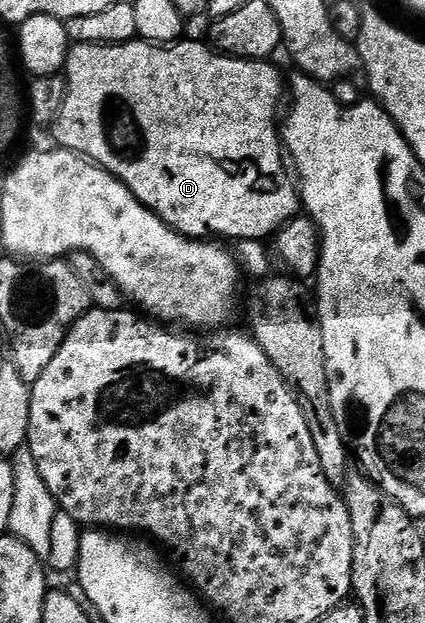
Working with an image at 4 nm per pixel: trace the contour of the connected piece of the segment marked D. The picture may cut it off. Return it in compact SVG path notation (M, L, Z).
M135 39L135 40L132 40L132 41L127 41L127 42L126 42L126 44L125 44L125 45L74 45L74 46L73 46L73 48L71 48L71 50L70 50L70 52L69 52L69 54L68 54L68 56L67 56L67 58L66 58L66 64L65 64L65 66L64 66L64 76L65 76L65 78L66 78L66 80L67 80L67 82L68 82L68 84L67 84L67 87L66 87L66 98L65 98L65 99L64 99L64 103L63 103L63 104L62 104L62 110L60 110L60 112L59 112L59 113L58 113L58 118L56 118L56 119L55 119L55 121L54 121L54 124L53 124L53 126L52 126L52 132L54 132L54 137L55 137L55 139L56 139L56 140L58 140L58 141L55 141L55 142L57 142L57 144L58 144L58 145L59 145L59 146L61 146L61 148L64 148L64 149L68 149L68 150L70 150L70 152L71 152L71 153L77 153L77 154L79 154L79 155L81 155L81 156L83 156L83 157L85 157L85 158L86 158L86 160L88 160L88 161L92 161L92 162L94 162L94 164L96 164L96 165L98 165L98 166L99 166L99 167L100 167L100 168L102 168L102 169L107 169L107 171L108 171L108 172L109 172L109 173L110 173L110 174L111 174L111 175L113 175L113 177L114 177L114 178L115 178L115 179L117 179L117 181L123 181L123 182L124 182L124 183L125 183L125 184L126 184L126 186L128 186L128 187L129 187L129 189L130 189L130 190L131 190L131 191L132 191L132 195L136 195L136 199L140 199L140 203L144 203L144 207L148 207L148 208L149 208L149 209L150 209L150 210L152 210L152 211L153 211L153 213L155 213L155 214L156 214L156 215L157 215L157 216L158 216L158 217L159 217L159 218L160 218L160 220L162 220L162 221L163 221L163 222L164 222L164 223L168 223L168 224L169 224L169 225L170 225L170 227L171 227L171 228L172 228L172 229L175 229L175 230L176 230L176 232L178 232L178 233L182 233L182 234L184 234L184 236L185 236L185 237L193 237L193 238L195 238L195 239L202 239L202 238L205 238L205 237L206 237L206 236L207 236L207 235L213 235L213 236L214 236L214 237L215 237L215 238L218 238L218 239L226 239L226 238L222 238L222 237L234 237L234 238L233 238L233 240L234 240L234 241L235 241L235 242L240 242L240 241L244 241L244 240L256 240L256 241L262 241L262 240L263 240L263 239L267 239L267 238L266 238L266 237L270 237L270 238L273 238L273 237L274 237L274 236L275 236L275 234L277 234L277 232L278 232L278 230L279 230L279 229L281 229L281 228L282 228L282 226L283 226L283 225L285 225L285 224L286 224L286 222L287 222L287 221L292 221L292 220L294 220L294 218L295 218L295 217L297 217L297 216L299 216L299 213L300 213L300 189L299 189L299 186L298 186L298 185L297 185L297 184L296 184L296 181L295 181L295 178L294 178L294 177L293 177L293 176L292 176L292 173L291 173L291 170L290 170L290 169L289 169L289 168L288 168L288 165L287 165L287 162L286 162L286 161L285 161L285 160L284 160L284 141L283 141L283 138L282 138L282 137L281 137L281 136L280 136L280 125L279 125L279 122L278 122L278 125L277 125L277 123L276 123L276 122L274 122L274 112L276 112L276 111L277 111L277 109L278 109L278 100L280 100L280 99L281 99L281 97L282 97L282 73L281 73L281 71L280 71L280 70L278 70L278 69L277 69L277 67L276 67L276 66L274 66L274 65L270 65L270 64L274 64L274 63L271 63L271 62L270 62L270 61L269 61L269 60L266 60L266 59L247 59L247 58L244 58L244 57L232 57L232 56L229 56L229 55L223 55L223 54L222 54L222 53L221 53L221 52L218 52L218 51L215 51L215 50L214 50L214 49L213 49L213 48L211 48L211 46L210 46L210 45L209 45L209 44L206 44L206 45L201 45L201 43L200 43L200 42L198 42L198 41L189 41L189 39L183 39L183 40L181 40L181 41L179 41L179 42L177 42L177 43L175 43L175 44L173 44L173 45L171 45L171 46L169 46L169 47L167 47L167 46L164 46L164 45L151 45L151 44L150 44L150 42L149 42L149 41L144 41L144 40L141 40L141 39Z

